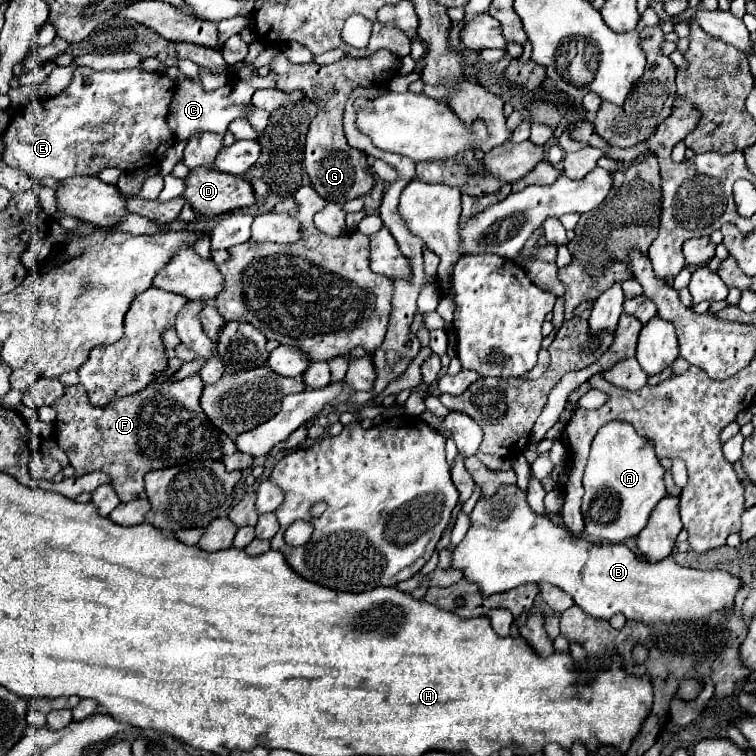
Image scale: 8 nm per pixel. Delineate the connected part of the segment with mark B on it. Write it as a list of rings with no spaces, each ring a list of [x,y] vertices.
[[[516,485],[500,487],[492,497],[480,499],[470,513],[470,529],[464,541],[454,547],[454,569],[462,569],[464,577],[480,585],[484,595],[494,595],[502,591],[510,591],[524,583],[546,581],[562,591],[566,591],[578,607],[590,617],[610,619],[616,613],[622,613],[626,619],[642,621],[646,625],[654,623],[706,623],[712,613],[728,611],[734,607],[734,597],[742,587],[742,581],[726,571],[702,571],[682,567],[674,561],[674,557],[666,557],[660,563],[640,561],[626,545],[588,545],[588,541],[580,537],[572,537],[570,531],[556,525],[548,517],[542,517],[530,509],[526,503],[526,493]]]

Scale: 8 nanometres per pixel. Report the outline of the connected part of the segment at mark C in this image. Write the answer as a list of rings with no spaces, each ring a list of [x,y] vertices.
[[[270,71],[270,73],[261,77],[257,75],[252,80],[239,80],[233,85],[224,85],[222,89],[218,91],[204,91],[200,87],[200,83],[194,83],[194,81],[184,81],[178,85],[176,93],[174,93],[174,99],[172,99],[172,105],[170,105],[170,113],[168,113],[168,125],[170,129],[176,133],[176,139],[190,139],[192,133],[200,133],[200,131],[212,131],[212,133],[226,133],[228,125],[238,119],[238,117],[244,117],[250,121],[250,125],[256,129],[256,131],[264,131],[266,123],[268,123],[268,117],[270,113],[268,111],[262,111],[258,109],[256,105],[252,105],[252,93],[256,89],[261,88],[276,88],[277,75]]]

